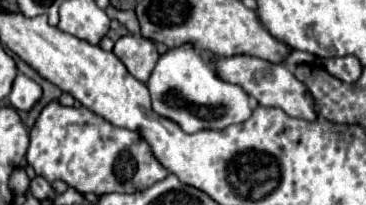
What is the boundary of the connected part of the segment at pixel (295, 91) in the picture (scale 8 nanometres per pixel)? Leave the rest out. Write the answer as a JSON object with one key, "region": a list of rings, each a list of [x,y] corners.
{"region":[[[237,54],[237,56],[229,56],[229,58],[217,58],[213,66],[215,66],[215,74],[219,74],[219,78],[223,78],[223,82],[241,86],[261,106],[281,108],[285,114],[289,114],[293,118],[303,118],[307,122],[315,122],[319,118],[315,114],[315,106],[311,106],[311,94],[307,94],[307,86],[303,86],[303,82],[299,82],[287,70],[285,64],[271,64],[263,58]]]}

